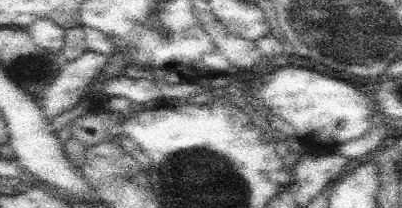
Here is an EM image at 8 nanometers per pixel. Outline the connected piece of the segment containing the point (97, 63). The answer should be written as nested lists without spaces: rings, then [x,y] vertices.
[[[85,51],[79,58],[68,61],[44,93],[38,97],[45,116],[52,121],[62,112],[73,108],[91,93],[91,83],[105,68],[108,57],[100,52]]]

